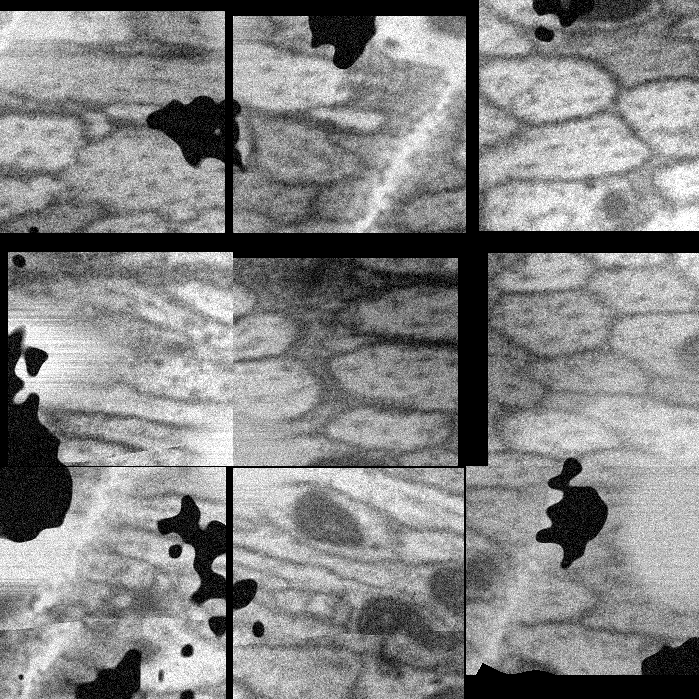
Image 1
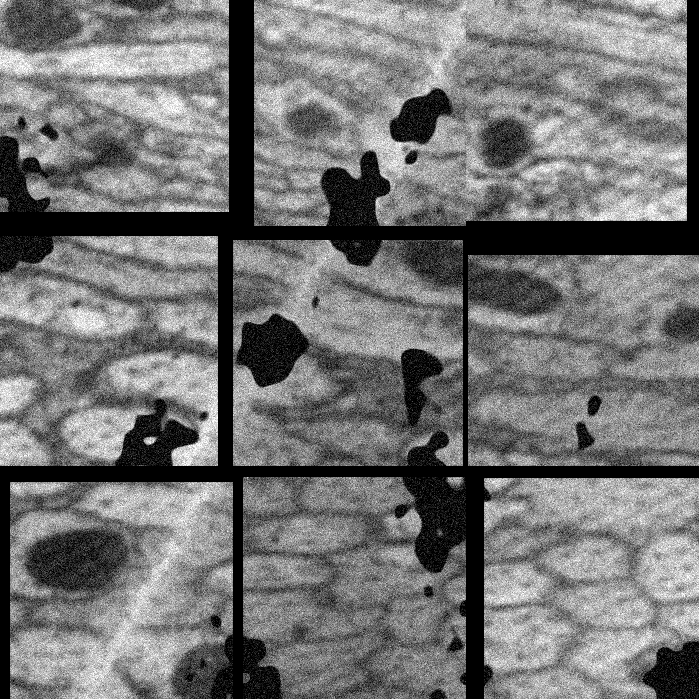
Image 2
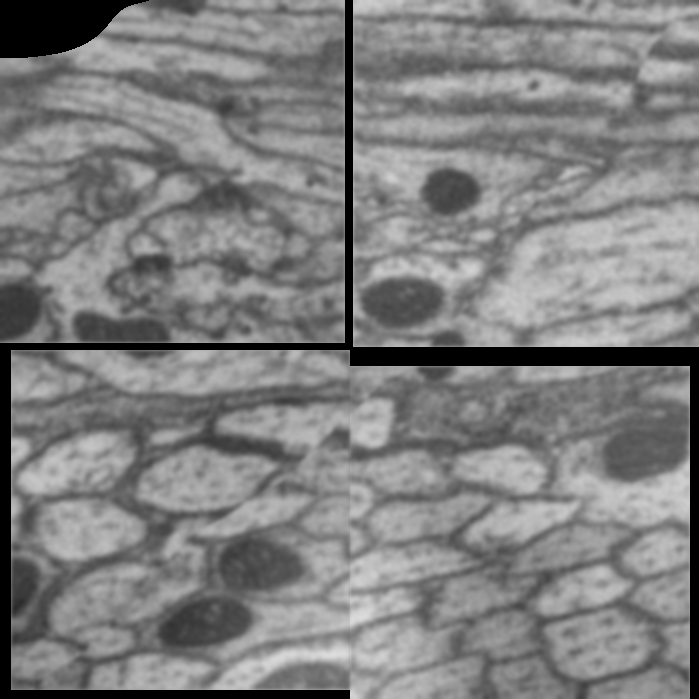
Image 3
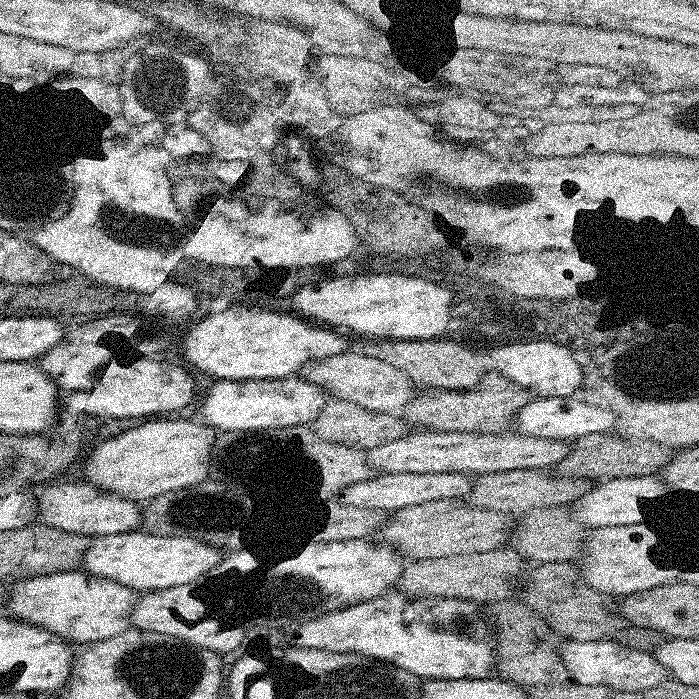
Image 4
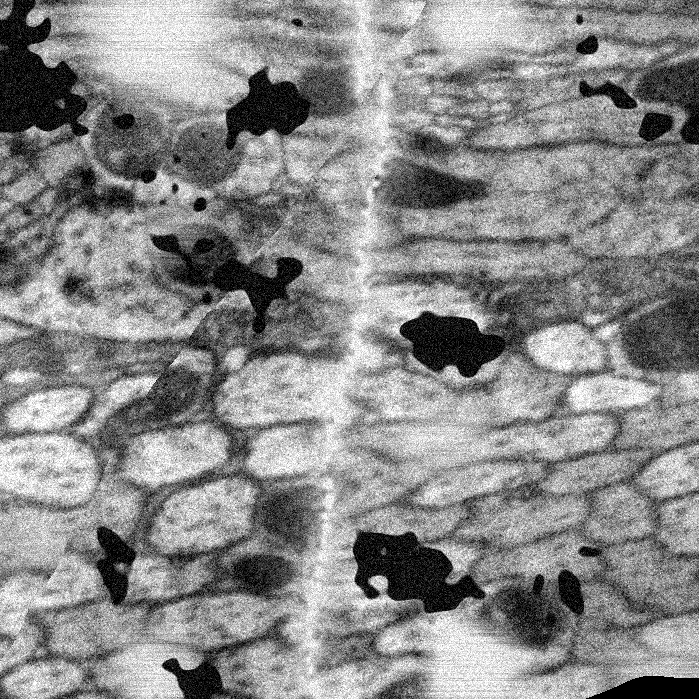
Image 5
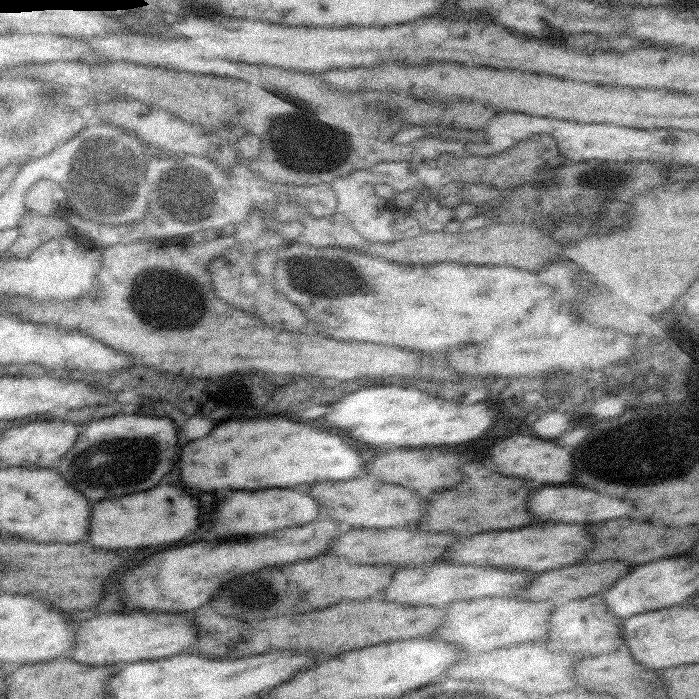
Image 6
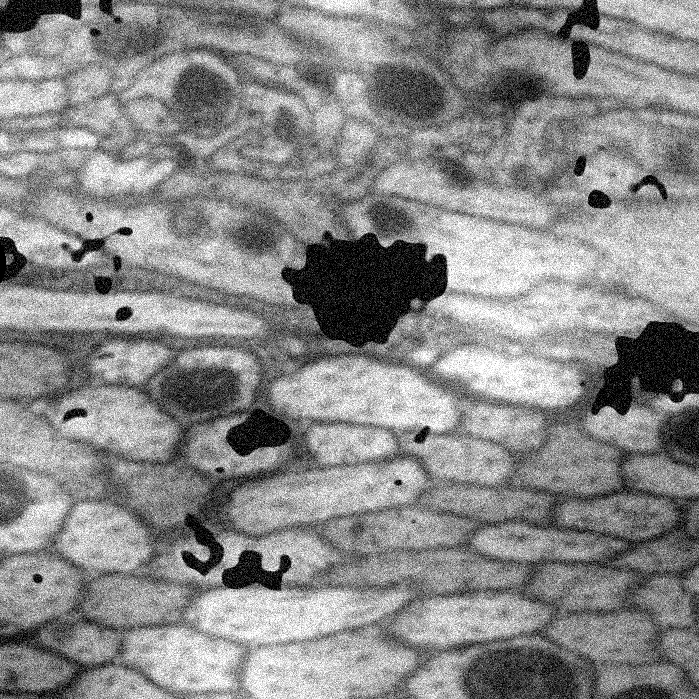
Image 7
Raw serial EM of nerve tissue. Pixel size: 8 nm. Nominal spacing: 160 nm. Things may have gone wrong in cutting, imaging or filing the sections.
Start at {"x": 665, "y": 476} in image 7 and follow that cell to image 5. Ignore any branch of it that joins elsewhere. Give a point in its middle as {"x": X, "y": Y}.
{"x": 587, "y": 395}

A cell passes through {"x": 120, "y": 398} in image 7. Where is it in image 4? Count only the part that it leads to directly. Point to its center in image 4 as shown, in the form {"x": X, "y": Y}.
{"x": 13, "y": 398}

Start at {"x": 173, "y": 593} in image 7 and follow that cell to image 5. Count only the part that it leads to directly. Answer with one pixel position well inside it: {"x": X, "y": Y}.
{"x": 84, "y": 631}

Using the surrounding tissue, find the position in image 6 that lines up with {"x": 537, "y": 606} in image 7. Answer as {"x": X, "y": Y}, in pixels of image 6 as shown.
{"x": 490, "y": 642}

